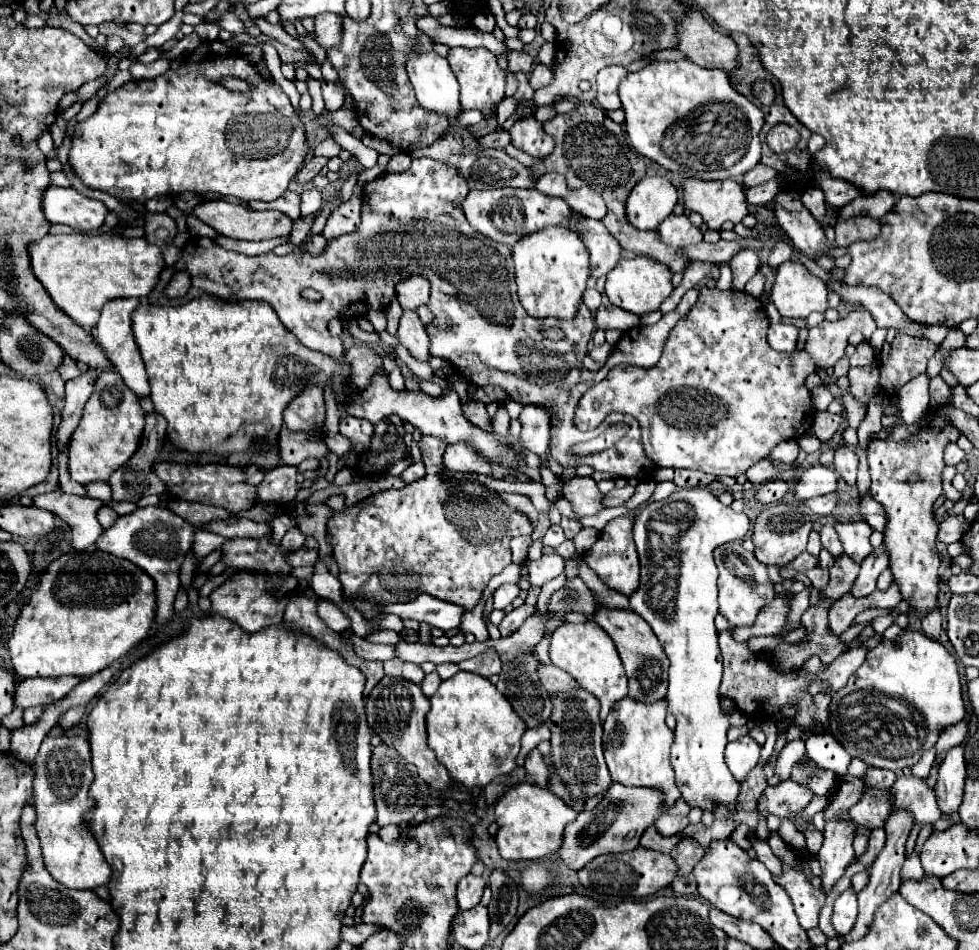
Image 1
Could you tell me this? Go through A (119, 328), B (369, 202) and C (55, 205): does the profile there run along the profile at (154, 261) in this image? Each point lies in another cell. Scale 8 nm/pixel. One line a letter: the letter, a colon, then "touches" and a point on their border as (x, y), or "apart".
A: touches (107, 302)
B: touches (158, 281)
C: touches (86, 233)

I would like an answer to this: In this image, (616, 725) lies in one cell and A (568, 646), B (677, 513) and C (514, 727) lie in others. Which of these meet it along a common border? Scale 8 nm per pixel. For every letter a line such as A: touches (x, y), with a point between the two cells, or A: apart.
A: touches (611, 708)
B: touches (672, 765)
C: apart

